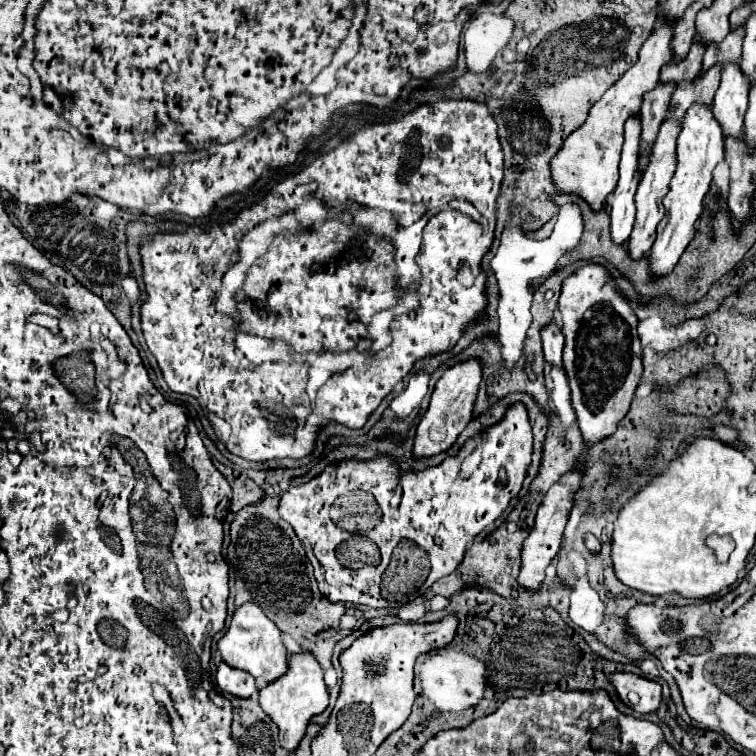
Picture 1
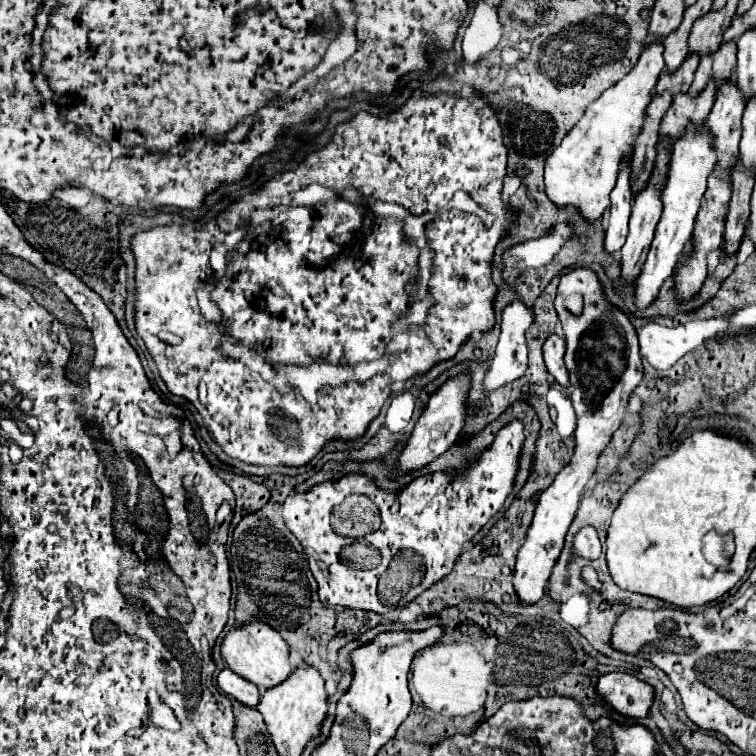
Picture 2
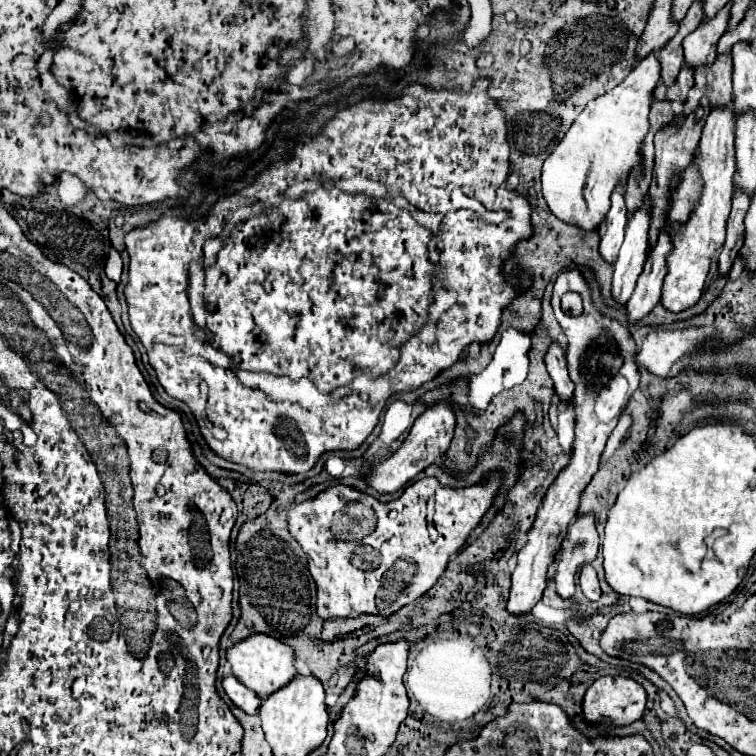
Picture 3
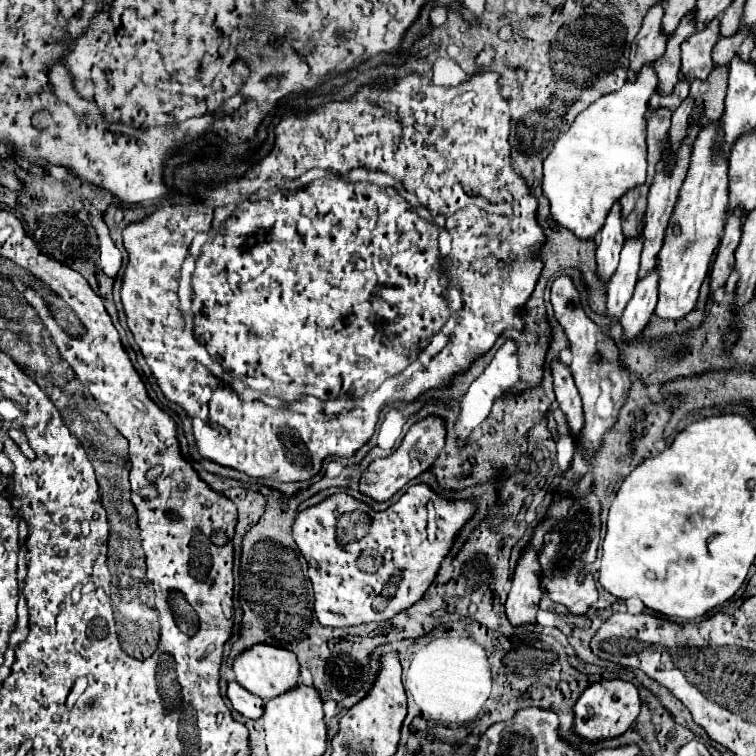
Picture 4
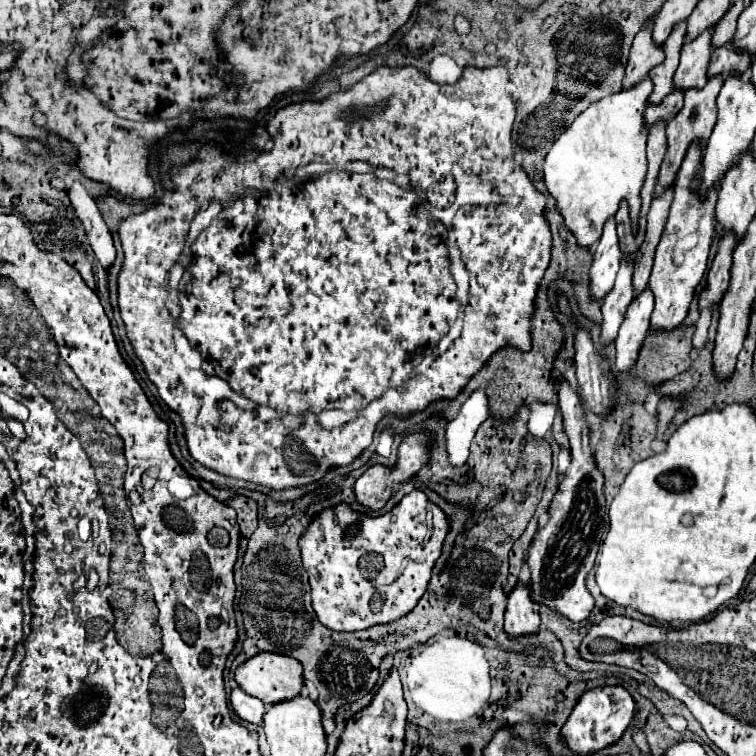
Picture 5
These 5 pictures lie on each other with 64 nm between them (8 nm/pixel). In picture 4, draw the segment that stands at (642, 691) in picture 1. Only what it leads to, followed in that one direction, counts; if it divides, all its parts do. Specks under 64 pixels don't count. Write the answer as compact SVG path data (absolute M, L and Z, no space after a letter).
M622 680L596 682L582 692L574 706L574 734L588 742L600 742L624 734L640 714L640 696L634 684Z

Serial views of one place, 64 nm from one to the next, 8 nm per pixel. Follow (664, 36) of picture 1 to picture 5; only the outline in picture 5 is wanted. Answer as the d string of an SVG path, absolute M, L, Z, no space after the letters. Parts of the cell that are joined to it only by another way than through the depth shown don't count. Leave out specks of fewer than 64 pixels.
M646 78L632 90L620 90L592 104L560 134L544 160L546 188L556 198L566 228L584 248L600 238L606 220L618 212L622 200L628 202L632 234L638 232L640 186L644 182L648 138L644 110L650 92L652 82Z

